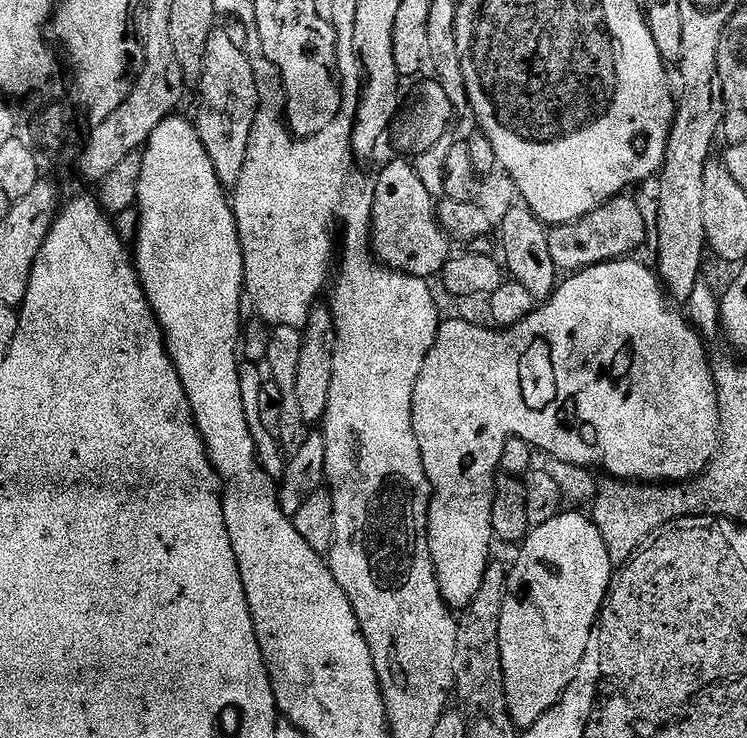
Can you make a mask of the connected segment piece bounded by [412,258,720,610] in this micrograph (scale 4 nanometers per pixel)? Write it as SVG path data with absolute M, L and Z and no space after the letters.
M621 258L610 260L606 264L595 264L592 268L581 268L579 272L569 275L565 279L568 281L565 284L563 281L547 301L541 303L524 320L503 330L491 332L490 329L479 328L468 320L445 319L441 323L434 338L434 346L430 354L426 354L426 362L422 362L422 370L414 386L412 425L414 434L418 438L424 469L432 484L432 505L428 507L428 545L432 555L432 565L436 571L440 593L449 609L462 610L471 602L474 594L478 594L478 586L482 586L482 574L486 574L491 561L491 544L494 539L492 531L494 486L509 440L529 438L528 436L548 436L549 457L578 465L597 464L602 470L601 473L629 482L687 482L693 476L700 475L719 452L718 394L708 365L705 337L692 327L683 311L675 312L671 308L673 305L666 299L659 275L649 265L648 268L644 264L639 264L636 258Z

